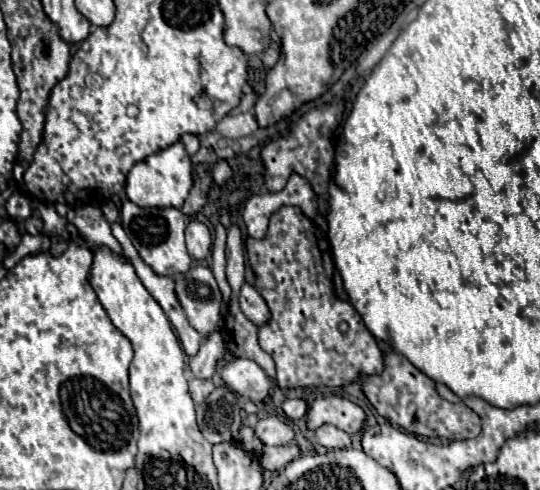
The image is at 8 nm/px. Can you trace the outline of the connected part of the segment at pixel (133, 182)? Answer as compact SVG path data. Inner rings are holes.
M176 142L176 144L160 150L158 154L148 156L148 160L144 160L132 168L132 172L128 174L128 182L126 182L126 194L134 204L144 206L144 208L152 208L152 206L182 208L192 184L194 184L192 160L184 148L184 144Z

